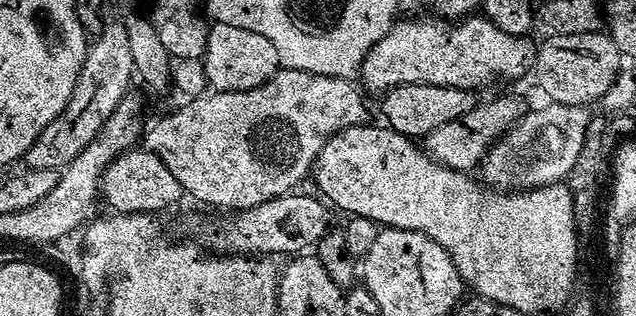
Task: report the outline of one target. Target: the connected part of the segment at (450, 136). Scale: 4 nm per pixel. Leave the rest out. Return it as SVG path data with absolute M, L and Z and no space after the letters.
M497 97L494 101L474 104L473 110L459 119L451 119L451 123L443 123L443 127L435 127L423 139L423 148L439 165L449 169L473 171L485 160L490 145L498 141L506 131L513 128L523 116L521 101L517 97Z

